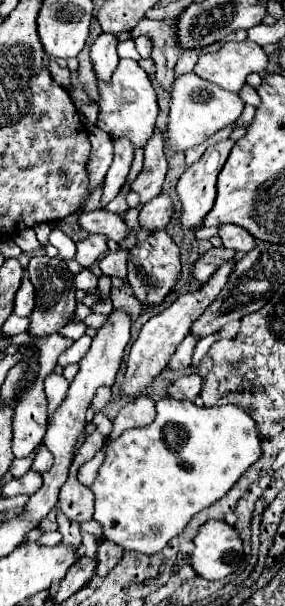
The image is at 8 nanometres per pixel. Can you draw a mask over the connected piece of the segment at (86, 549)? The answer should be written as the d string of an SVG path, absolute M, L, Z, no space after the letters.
M82 534L82 544L80 544L80 548L78 548L78 550L82 550L82 552L84 552L84 556L88 556L88 558L96 560L96 558L98 558L96 548L98 548L96 538L94 538L92 534Z

